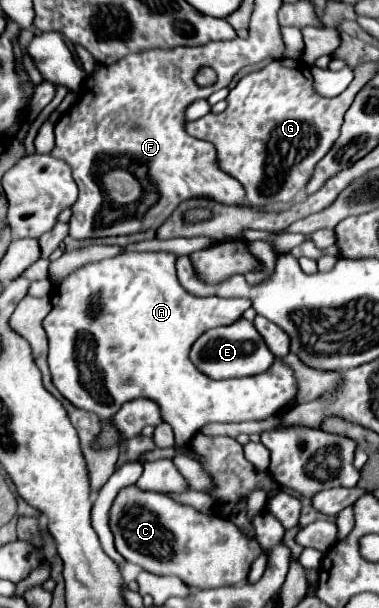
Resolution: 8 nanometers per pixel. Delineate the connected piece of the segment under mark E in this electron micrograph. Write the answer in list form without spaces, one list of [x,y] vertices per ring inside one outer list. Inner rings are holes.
[[[246,318],[236,320],[230,326],[220,326],[204,332],[190,348],[192,364],[206,376],[220,380],[220,378],[240,378],[240,376],[254,376],[270,368],[274,362],[272,352],[266,348],[262,336],[256,332],[254,324]]]

